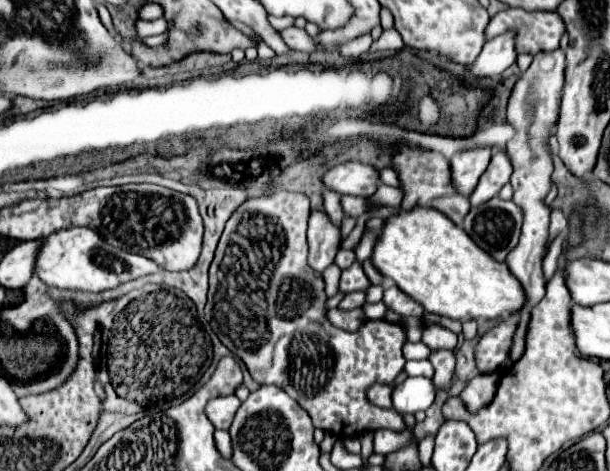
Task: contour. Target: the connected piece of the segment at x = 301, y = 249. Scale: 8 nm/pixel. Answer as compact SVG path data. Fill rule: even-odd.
M275 191L259 197L249 197L233 211L225 223L215 259L209 269L209 295L205 305L205 319L219 337L219 341L237 355L259 385L277 385L293 397L313 419L313 425L339 439L359 437L367 431L393 429L403 431L403 417L395 409L383 409L367 399L367 389L375 383L389 385L405 367L401 347L405 343L405 329L389 321L365 321L359 331L349 333L327 321L325 301L311 305L311 295L325 295L323 273L311 271L307 263L307 217L309 199L303 193Z

